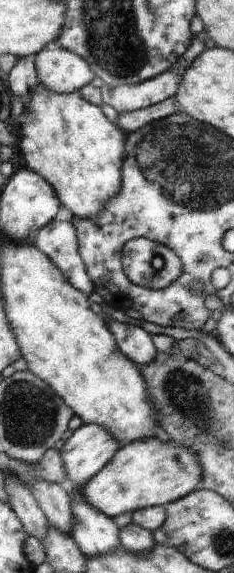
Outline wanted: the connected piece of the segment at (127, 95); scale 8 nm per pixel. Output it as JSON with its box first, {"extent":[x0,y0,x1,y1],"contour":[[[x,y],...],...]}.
{"extent":[100,63,186,113],"contour":[[[176,63],[171,70],[135,85],[109,86],[100,88],[103,104],[113,106],[118,113],[147,108],[174,97],[186,69]]]}

